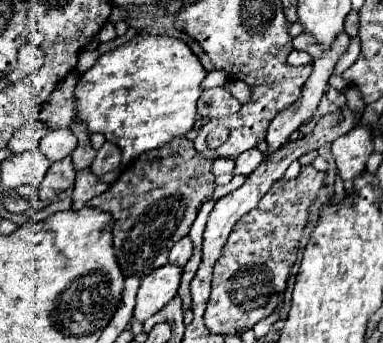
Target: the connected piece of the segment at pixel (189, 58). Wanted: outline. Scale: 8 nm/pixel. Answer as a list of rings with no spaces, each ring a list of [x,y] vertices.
[[[137,35],[115,51],[103,53],[97,63],[85,71],[75,87],[77,117],[91,133],[103,133],[107,141],[121,149],[123,163],[131,163],[141,153],[169,143],[173,137],[187,135],[197,121],[197,101],[203,95],[201,81],[207,71],[199,57],[177,37],[169,35]]]

